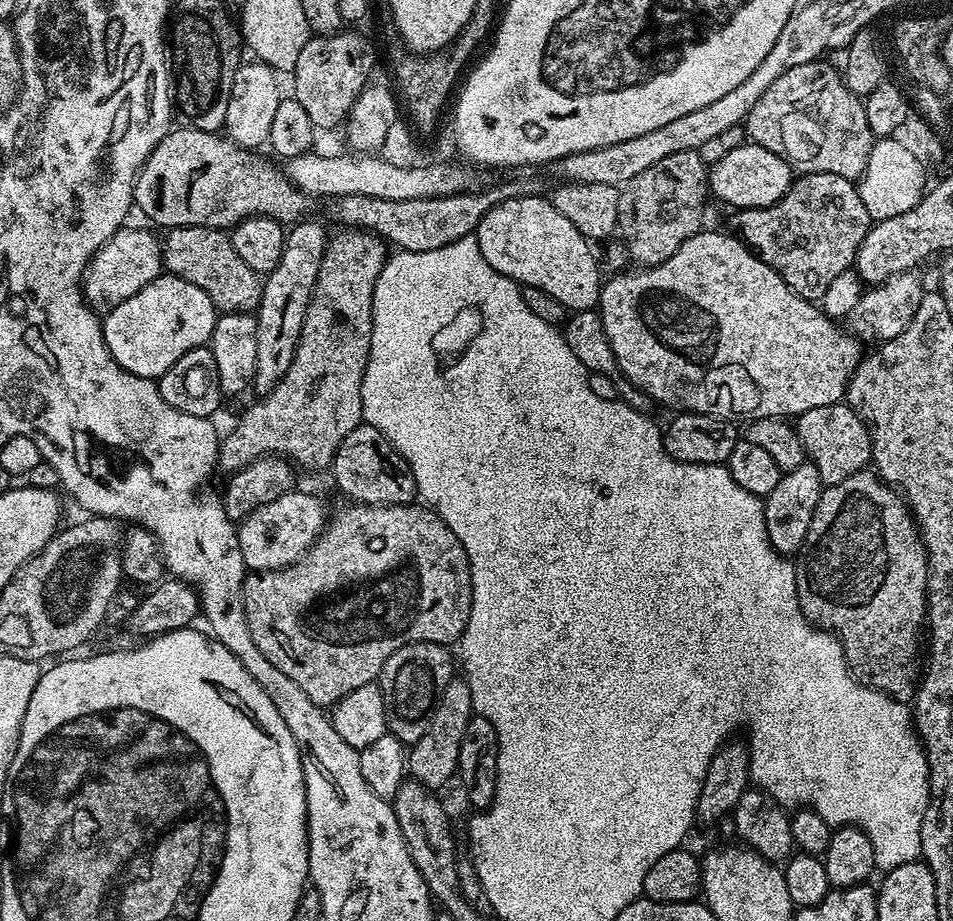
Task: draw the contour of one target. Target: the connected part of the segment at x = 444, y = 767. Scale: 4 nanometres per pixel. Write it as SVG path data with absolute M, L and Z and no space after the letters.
M453 678L442 690L440 701L432 710L432 719L428 722L426 734L422 734L422 738L418 738L418 742L407 749L407 775L422 786L433 790L440 790L451 776L453 779L457 775L458 750L462 742L462 734L466 734L466 722L470 722L473 714L468 681L463 678Z

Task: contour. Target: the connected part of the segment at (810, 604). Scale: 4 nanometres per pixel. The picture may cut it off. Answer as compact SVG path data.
M868 470L846 478L846 482L827 485L820 493L816 509L814 510L814 518L810 522L810 530L806 530L804 545L800 547L794 563L796 566L796 593L798 594L800 609L803 610L804 617L811 624L831 632L840 641L844 657L848 663L848 671L860 683L865 684L867 688L875 688L877 692L884 692L898 702L911 705L915 701L918 681L922 676L920 624L922 628L926 620L926 609L928 607L928 552L924 549L924 542L920 539L919 531L914 523L914 517L906 507L901 493L885 484L883 480L877 478Z

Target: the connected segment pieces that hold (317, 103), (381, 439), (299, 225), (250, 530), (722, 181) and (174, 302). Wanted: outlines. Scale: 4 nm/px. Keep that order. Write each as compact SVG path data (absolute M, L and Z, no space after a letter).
M341 30L331 34L316 34L302 46L302 54L298 54L298 62L290 73L294 98L302 110L306 110L306 118L310 118L313 129L336 128L348 119L348 112L365 88L369 87L368 75L376 64L376 52L372 44L360 32Z
M360 423L357 428L346 434L344 441L338 446L338 450L332 459L330 475L336 479L336 484L348 495L347 499L362 504L410 504L417 495L414 474L390 446L390 442L376 429L366 423Z
M301 218L287 229L282 258L278 258L278 266L274 266L274 270L262 280L260 307L254 312L258 326L258 366L252 379L255 391L258 390L260 394L269 392L282 378L282 374L290 370L290 362L294 362L312 288L322 266L324 251L328 248L329 233L324 233L323 226L312 219Z
M300 491L282 494L282 498L274 498L274 502L266 502L252 509L246 519L239 521L236 537L242 550L245 569L259 574L290 566L302 558L308 547L320 537L320 531L326 523L324 504L318 497Z
M746 142L738 146L738 150L730 150L730 154L725 154L718 158L718 162L711 164L708 170L708 187L713 197L717 196L724 204L729 204L729 209L739 210L742 208L765 208L783 198L794 179L794 169L791 164L787 164L778 154L766 150L762 146Z
M161 274L103 317L104 341L122 370L156 380L166 374L186 350L203 348L211 341L217 315L216 307L198 286L177 276Z

